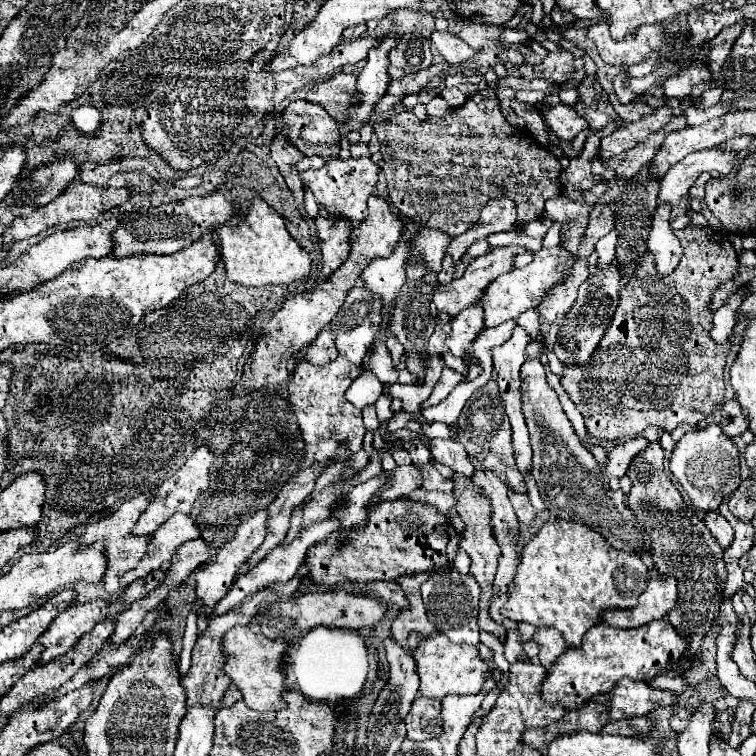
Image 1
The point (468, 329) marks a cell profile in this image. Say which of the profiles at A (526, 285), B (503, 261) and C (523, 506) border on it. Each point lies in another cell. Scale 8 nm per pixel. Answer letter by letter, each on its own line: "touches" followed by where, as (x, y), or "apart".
A: touches (483, 314)
B: touches (463, 309)
C: apart

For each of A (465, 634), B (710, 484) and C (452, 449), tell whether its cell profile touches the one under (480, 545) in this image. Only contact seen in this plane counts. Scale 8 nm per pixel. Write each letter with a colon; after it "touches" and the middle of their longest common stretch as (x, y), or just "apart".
A: touches (478, 598)
B: apart
C: touches (463, 475)

